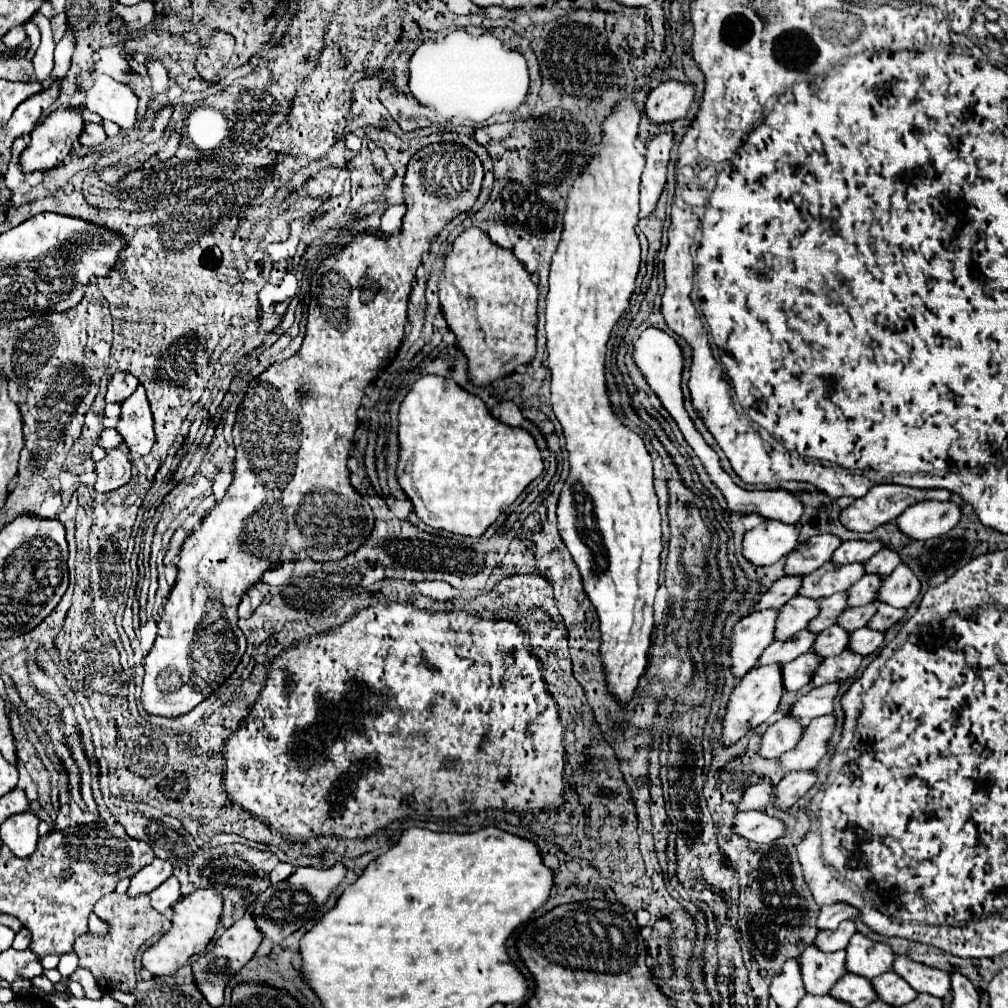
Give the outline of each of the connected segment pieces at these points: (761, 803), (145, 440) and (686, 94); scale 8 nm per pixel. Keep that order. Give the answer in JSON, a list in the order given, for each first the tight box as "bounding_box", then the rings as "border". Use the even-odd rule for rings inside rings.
[{"bounding_box":[737,781,773,811],"border":[[[763,781],[757,785],[749,785],[743,791],[743,797],[737,805],[737,811],[755,811],[755,809],[763,809],[773,801],[773,787],[771,783]]]},{"bounding_box":[117,385,153,455],"border":[[[139,385],[137,391],[121,403],[121,415],[117,423],[117,433],[127,443],[129,451],[135,455],[147,455],[153,447],[153,417],[149,411],[149,401],[145,389]]]},{"bounding_box":[645,81,693,123],"border":[[[667,81],[659,83],[645,101],[645,117],[659,123],[673,123],[675,119],[683,119],[689,105],[693,103],[693,85]]]}]

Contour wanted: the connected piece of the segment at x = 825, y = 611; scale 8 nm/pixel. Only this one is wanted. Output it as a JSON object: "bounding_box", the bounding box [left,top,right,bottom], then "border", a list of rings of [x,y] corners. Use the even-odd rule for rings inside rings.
{"bounding_box":[807,593,847,633],"border":[[[837,593],[837,595],[831,595],[829,599],[821,599],[821,603],[819,603],[819,615],[809,621],[807,629],[811,633],[821,633],[825,627],[835,625],[837,615],[841,615],[843,609],[847,609],[845,607],[845,593]]]}

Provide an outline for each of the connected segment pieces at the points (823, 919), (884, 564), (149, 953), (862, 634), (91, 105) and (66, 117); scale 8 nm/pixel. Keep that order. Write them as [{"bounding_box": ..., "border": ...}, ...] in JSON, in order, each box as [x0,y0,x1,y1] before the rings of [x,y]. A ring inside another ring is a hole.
[{"bounding_box":[817,903,857,929],"border":[[[839,903],[839,905],[833,905],[833,907],[823,907],[819,911],[819,917],[817,917],[817,929],[837,929],[841,921],[845,919],[855,919],[857,917],[857,909],[849,907],[847,903]]]},{"bounding_box":[863,549,901,577],"border":[[[881,549],[879,553],[875,553],[869,561],[863,563],[865,567],[865,573],[873,573],[873,575],[879,575],[879,577],[885,577],[893,571],[893,567],[897,567],[901,563],[899,555],[895,551],[889,551],[889,549]]]},{"bounding_box":[141,889,223,975],"border":[[[197,889],[181,897],[181,901],[173,907],[175,913],[171,919],[171,929],[163,933],[163,937],[143,953],[141,957],[143,967],[153,975],[173,975],[179,967],[183,967],[183,963],[189,957],[201,953],[209,945],[221,917],[221,909],[223,909],[223,897],[217,889]]]},{"bounding_box":[847,627,885,655],"border":[[[867,627],[857,629],[849,635],[849,643],[847,643],[847,651],[857,653],[857,655],[871,655],[885,639],[885,633],[877,633],[877,631],[869,631]]]},{"bounding_box":[77,71,137,129],"border":[[[83,71],[77,75],[77,91],[85,93],[83,105],[91,111],[97,113],[101,119],[117,123],[121,129],[133,129],[137,123],[137,97],[125,83],[117,83],[109,75],[99,75],[99,73],[89,73]]]},{"bounding_box":[19,107,83,175],"border":[[[65,107],[51,113],[41,125],[31,131],[31,141],[19,155],[19,167],[25,175],[35,171],[49,171],[65,159],[73,143],[77,143],[83,129],[83,119],[77,107]]]}]

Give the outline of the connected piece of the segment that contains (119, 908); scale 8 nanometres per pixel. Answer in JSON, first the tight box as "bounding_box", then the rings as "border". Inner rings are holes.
{"bounding_box":[73,893,165,991],"border":[[[109,893],[101,901],[97,901],[93,913],[109,925],[109,933],[107,935],[85,933],[75,941],[73,951],[79,955],[79,965],[95,975],[103,991],[111,991],[111,989],[131,991],[135,987],[133,957],[147,939],[165,931],[165,917],[151,907],[147,895],[129,899],[127,895],[119,895],[119,893]]]}

